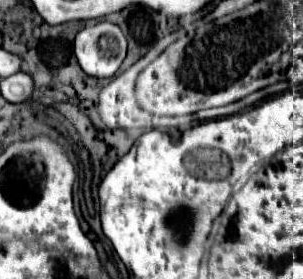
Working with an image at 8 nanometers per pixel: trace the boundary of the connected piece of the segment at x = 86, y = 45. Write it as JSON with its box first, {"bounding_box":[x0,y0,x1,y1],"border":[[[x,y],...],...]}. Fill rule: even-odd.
{"bounding_box":[73,21,127,77],"border":[[[101,21],[81,29],[75,37],[73,49],[87,75],[113,77],[127,55],[127,39],[117,25]]]}

